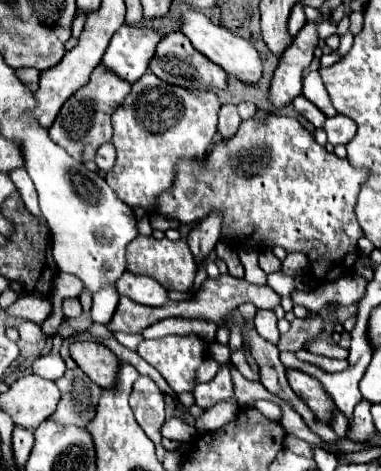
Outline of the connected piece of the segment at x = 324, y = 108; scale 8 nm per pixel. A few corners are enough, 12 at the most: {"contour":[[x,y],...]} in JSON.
{"contour":[[319,72],[303,80],[303,96],[325,116],[335,116]]}

